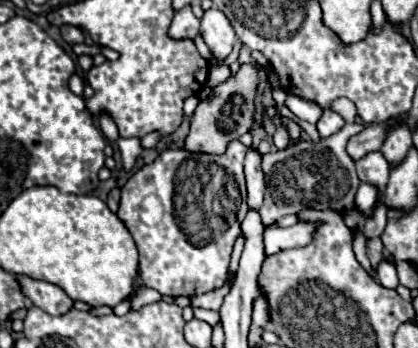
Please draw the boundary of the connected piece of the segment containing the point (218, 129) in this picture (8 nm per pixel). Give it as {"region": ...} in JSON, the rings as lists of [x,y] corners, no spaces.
{"region":[[[241,64],[235,74],[211,90],[211,96],[201,100],[191,116],[191,128],[185,138],[185,150],[203,154],[223,154],[231,140],[249,132],[255,118],[255,96],[259,86],[259,70],[253,64]]]}

